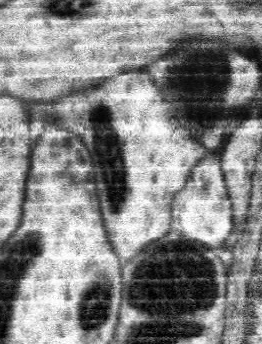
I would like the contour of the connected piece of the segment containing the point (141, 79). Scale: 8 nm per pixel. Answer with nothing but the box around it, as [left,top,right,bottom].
[32,70,210,262]

